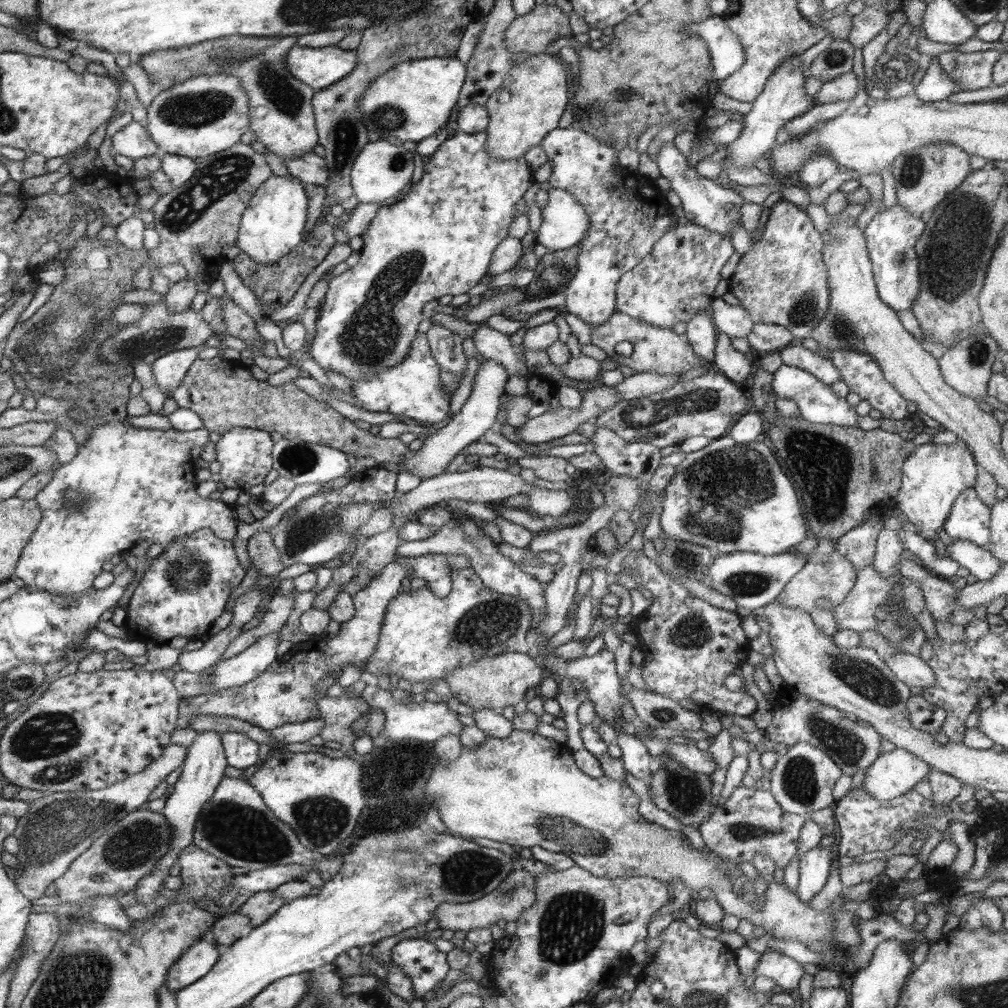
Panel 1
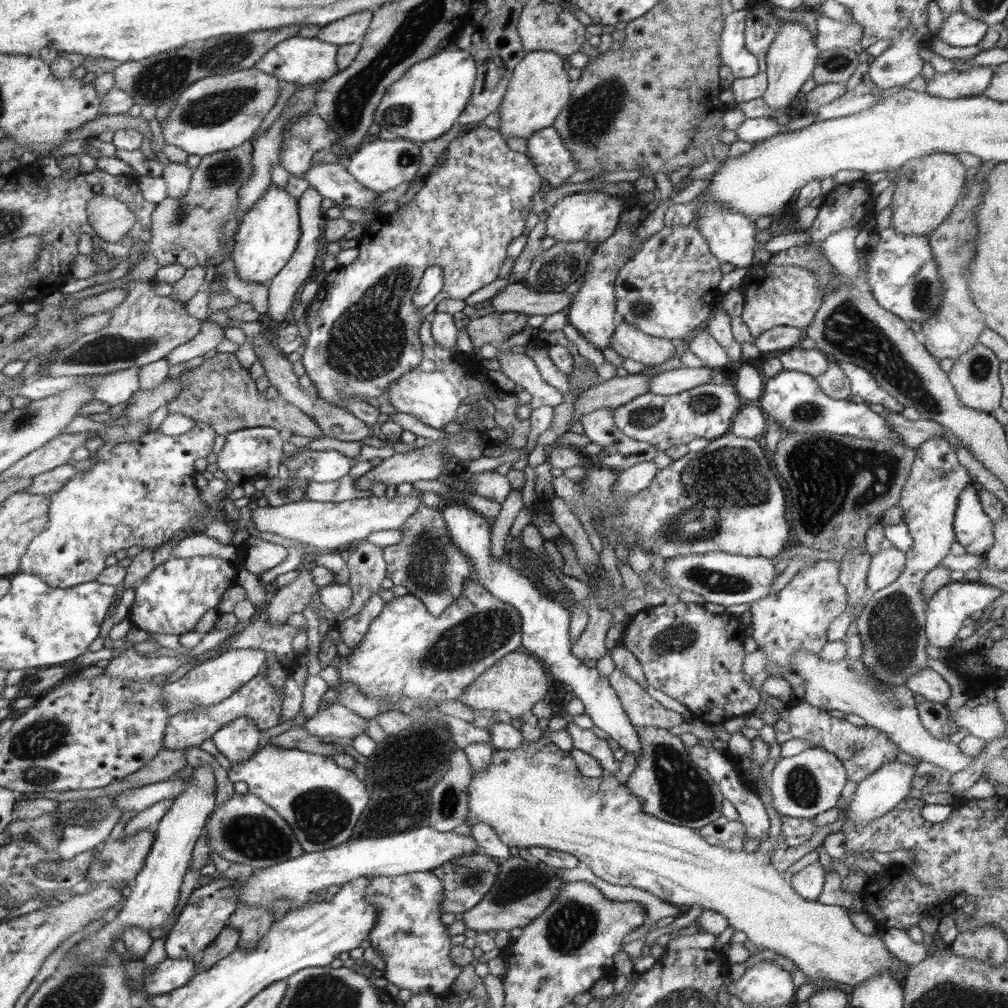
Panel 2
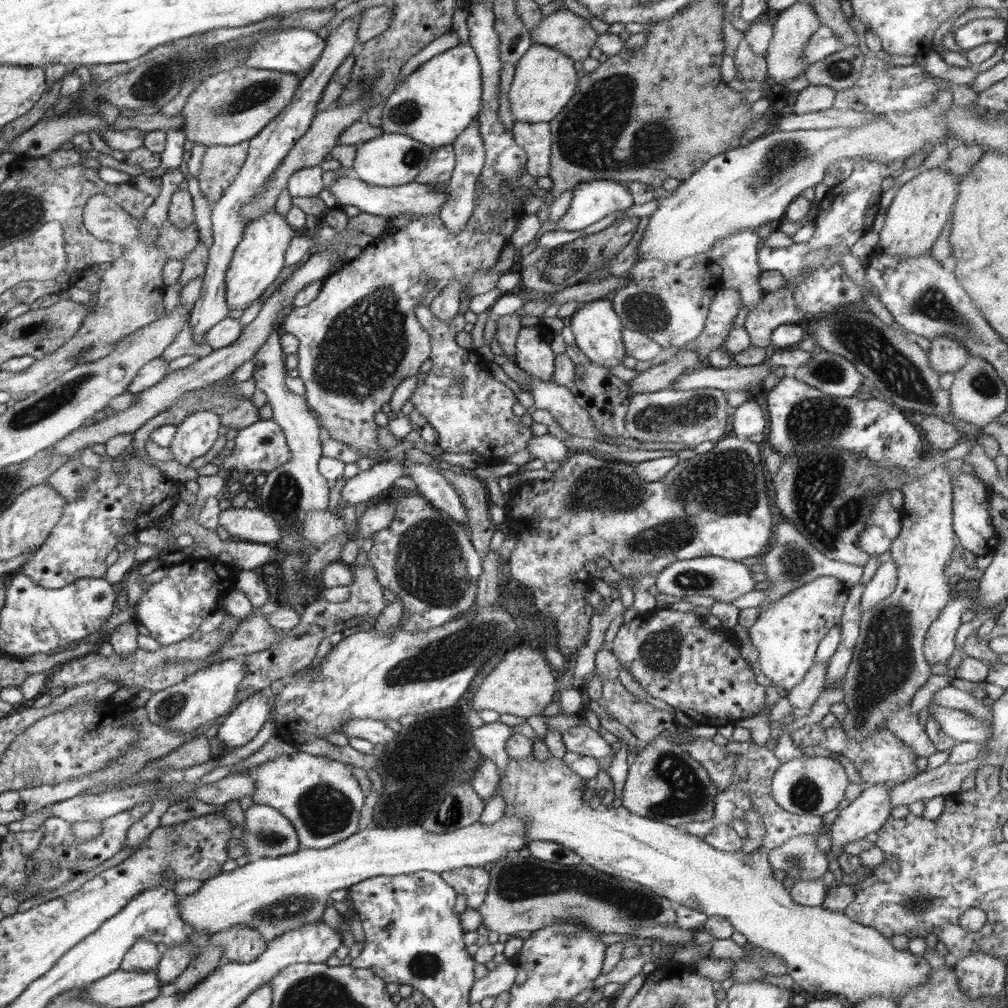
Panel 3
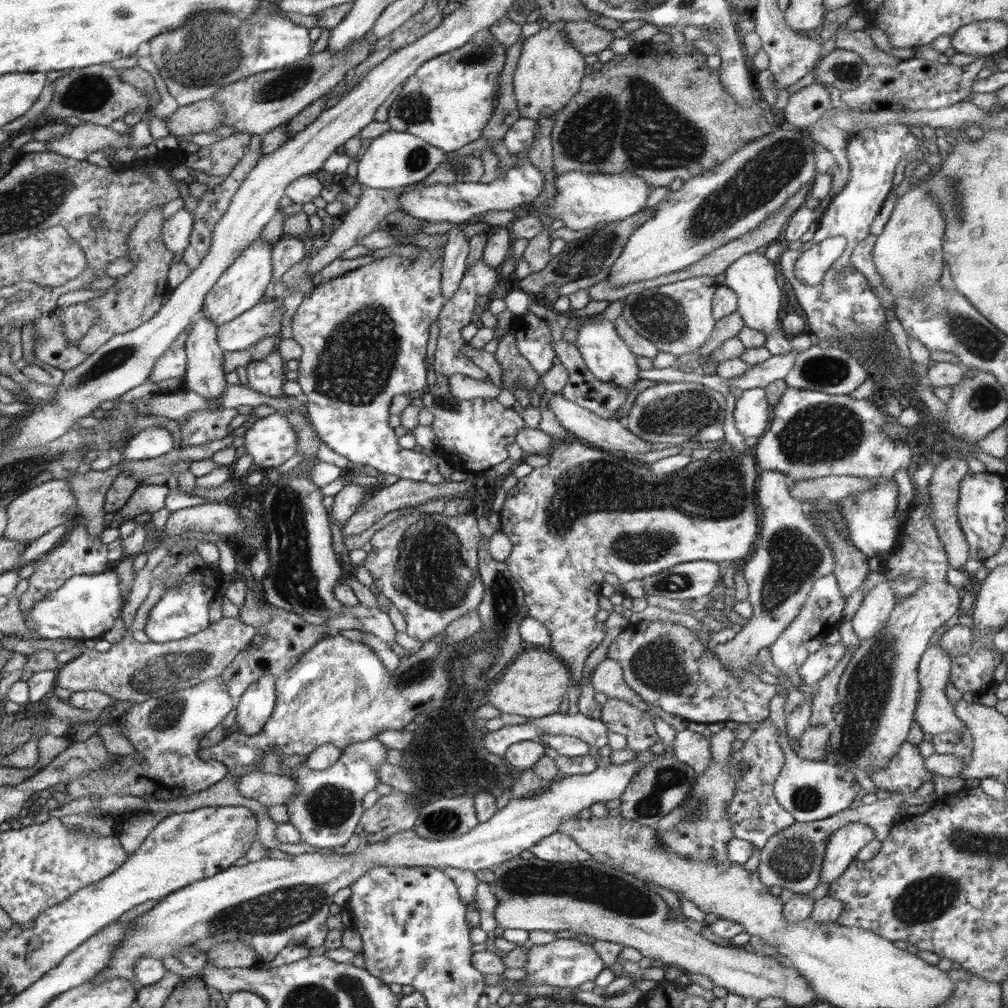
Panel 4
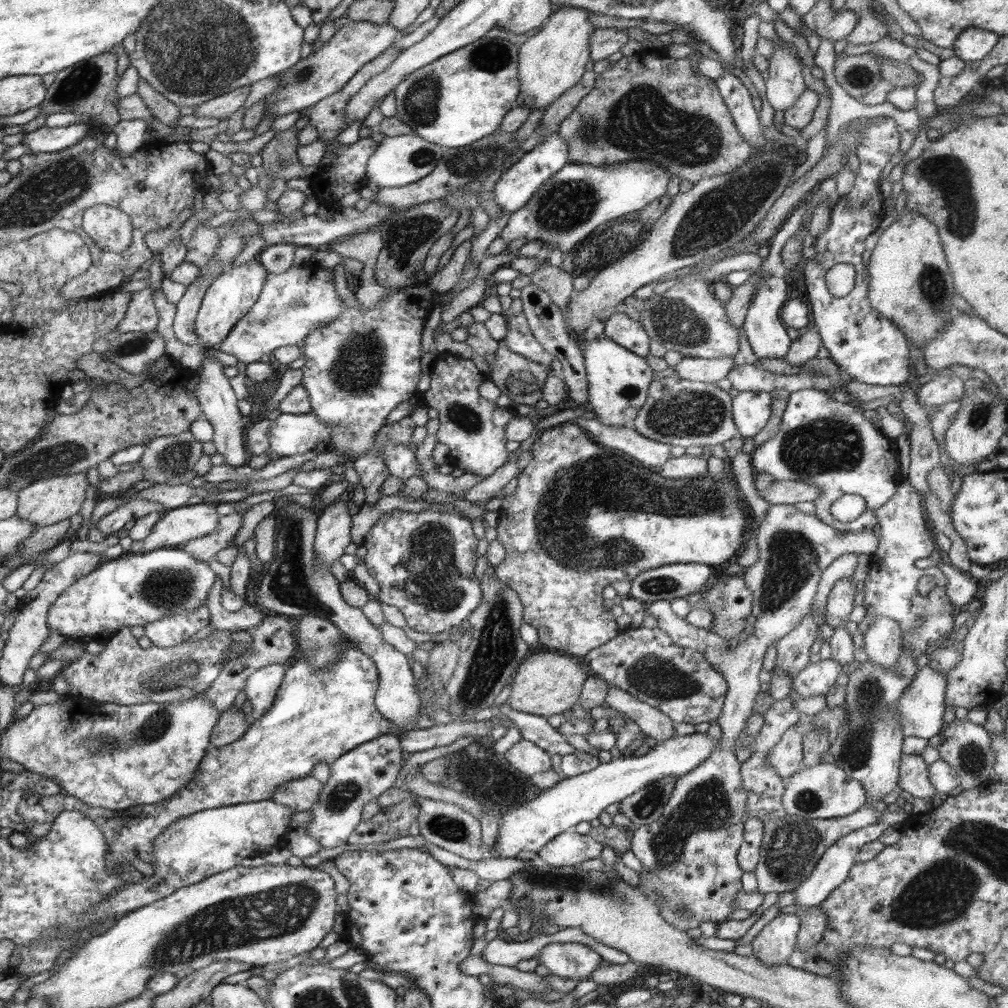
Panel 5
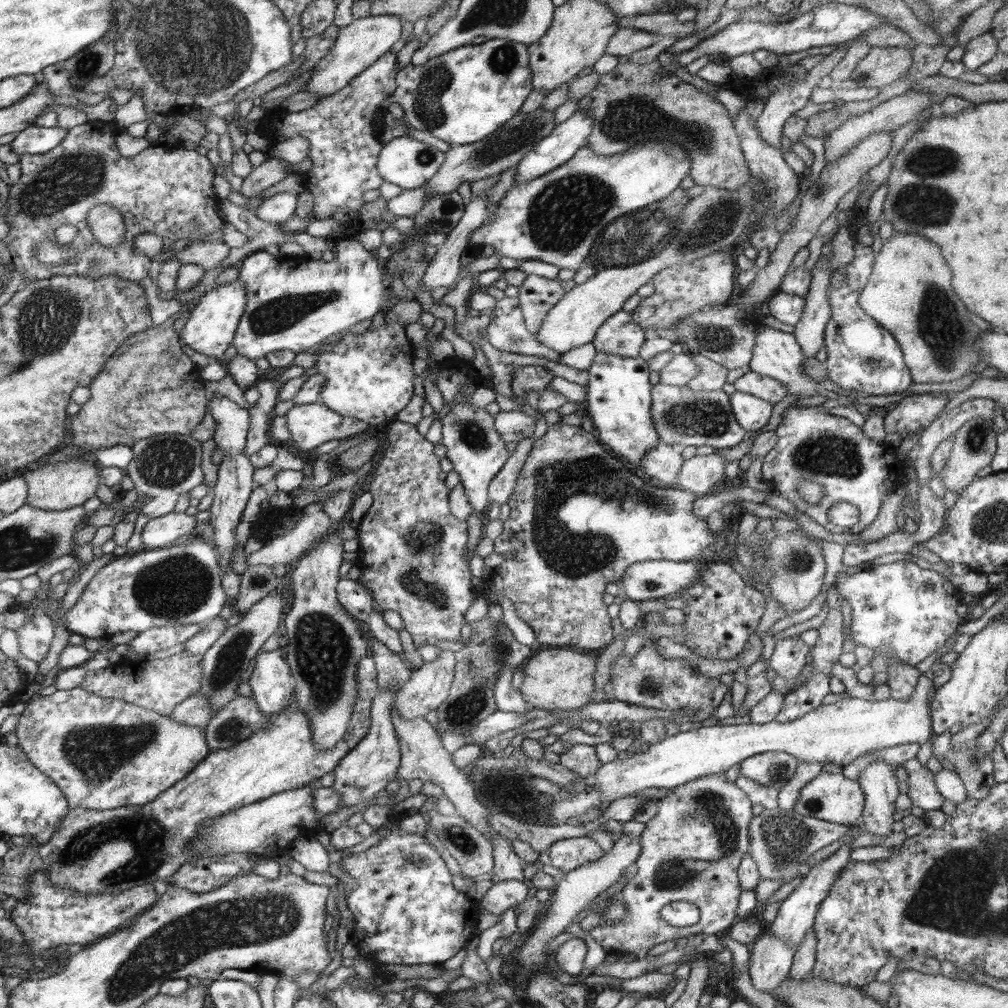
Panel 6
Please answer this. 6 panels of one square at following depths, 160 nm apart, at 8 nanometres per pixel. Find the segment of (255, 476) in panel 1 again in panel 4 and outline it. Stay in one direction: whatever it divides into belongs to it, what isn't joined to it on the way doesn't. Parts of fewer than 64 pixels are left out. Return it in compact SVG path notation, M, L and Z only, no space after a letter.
M275 413L256 422L251 421L241 433L254 467L265 472L274 471L297 452L297 432L292 430L292 424L288 424L282 414Z

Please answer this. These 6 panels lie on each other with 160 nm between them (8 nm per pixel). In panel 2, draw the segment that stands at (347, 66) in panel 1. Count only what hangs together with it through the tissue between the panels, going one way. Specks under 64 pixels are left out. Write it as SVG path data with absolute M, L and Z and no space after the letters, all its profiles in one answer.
M296 35L281 40L274 48L271 48L255 62L258 70L266 71L266 74L273 74L288 82L296 82L298 86L313 85L328 81L339 70L337 62L337 50L339 46L334 43L324 42L318 37L303 37Z

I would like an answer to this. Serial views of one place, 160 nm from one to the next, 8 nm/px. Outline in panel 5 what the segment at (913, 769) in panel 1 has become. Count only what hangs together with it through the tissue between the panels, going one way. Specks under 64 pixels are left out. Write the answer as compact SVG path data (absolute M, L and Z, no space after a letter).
M903 809L895 813L884 812L874 824L860 830L855 830L839 838L832 846L825 850L825 853L818 860L817 866L814 867L813 873L793 890L796 895L796 902L794 904L808 909L808 907L816 907L822 902L825 902L833 890L836 890L848 878L850 869L857 864L857 856L860 849L865 844L878 840L884 830L888 830L891 827L898 827L908 818L906 813Z

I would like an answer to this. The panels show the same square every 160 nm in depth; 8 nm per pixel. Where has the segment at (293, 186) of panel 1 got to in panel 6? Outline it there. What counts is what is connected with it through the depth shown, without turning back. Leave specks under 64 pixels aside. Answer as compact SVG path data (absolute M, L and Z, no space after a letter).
M240 278L230 284L215 285L189 312L190 316L182 328L179 338L192 350L200 352L204 356L210 356L211 359L222 360L224 352L233 344L237 326L245 314L248 296L249 288L246 288L246 283L242 283Z

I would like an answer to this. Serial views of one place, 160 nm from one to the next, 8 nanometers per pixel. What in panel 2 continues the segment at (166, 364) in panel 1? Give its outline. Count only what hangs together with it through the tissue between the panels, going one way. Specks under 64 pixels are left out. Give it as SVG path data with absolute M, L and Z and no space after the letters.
M202 321L200 330L193 340L177 346L172 353L168 354L166 359L169 360L171 366L188 362L188 360L192 360L196 356L204 356L206 352L214 350L225 339L224 328L220 327L218 323Z

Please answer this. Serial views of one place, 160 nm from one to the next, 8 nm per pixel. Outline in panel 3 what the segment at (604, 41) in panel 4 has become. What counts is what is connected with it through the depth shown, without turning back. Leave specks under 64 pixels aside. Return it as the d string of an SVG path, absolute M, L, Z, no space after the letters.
M567 8L555 11L548 17L543 16L542 21L530 32L534 43L559 50L578 61L590 56L590 49L596 46L599 37L588 20Z

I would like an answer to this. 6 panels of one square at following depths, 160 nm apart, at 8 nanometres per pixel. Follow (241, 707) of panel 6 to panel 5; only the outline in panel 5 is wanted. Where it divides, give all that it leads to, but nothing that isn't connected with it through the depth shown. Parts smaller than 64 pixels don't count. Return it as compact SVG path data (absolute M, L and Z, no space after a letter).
M232 706L221 712L218 722L211 730L211 747L221 748L232 744L248 730L249 725L242 709Z

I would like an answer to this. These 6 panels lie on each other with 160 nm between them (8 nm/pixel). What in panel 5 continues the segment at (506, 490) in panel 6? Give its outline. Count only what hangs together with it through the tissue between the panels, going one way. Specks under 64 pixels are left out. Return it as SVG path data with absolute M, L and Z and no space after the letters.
M517 460L506 461L498 470L494 471L494 474L488 476L488 478L482 479L479 483L466 491L464 500L472 502L475 505L483 505L491 500L492 497L496 497L496 494L500 492L512 480L519 475L520 466Z

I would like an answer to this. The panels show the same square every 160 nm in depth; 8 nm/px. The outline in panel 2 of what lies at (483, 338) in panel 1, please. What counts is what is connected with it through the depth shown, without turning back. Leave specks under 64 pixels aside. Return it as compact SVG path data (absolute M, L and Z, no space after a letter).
M514 349L502 353L497 351L496 359L500 362L501 371L533 396L530 400L532 410L564 403L565 394L542 378L535 362L526 353L516 353Z

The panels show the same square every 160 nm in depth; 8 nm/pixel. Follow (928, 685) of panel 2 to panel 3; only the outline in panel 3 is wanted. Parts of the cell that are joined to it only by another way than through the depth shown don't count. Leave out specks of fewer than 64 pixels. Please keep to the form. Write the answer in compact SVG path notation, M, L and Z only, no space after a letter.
M946 686L940 689L940 691L934 694L932 697L932 704L938 704L938 706L961 710L961 712L968 713L976 720L987 720L992 727L993 712L988 706L984 706L982 701L973 698L969 692L962 692L954 686Z

